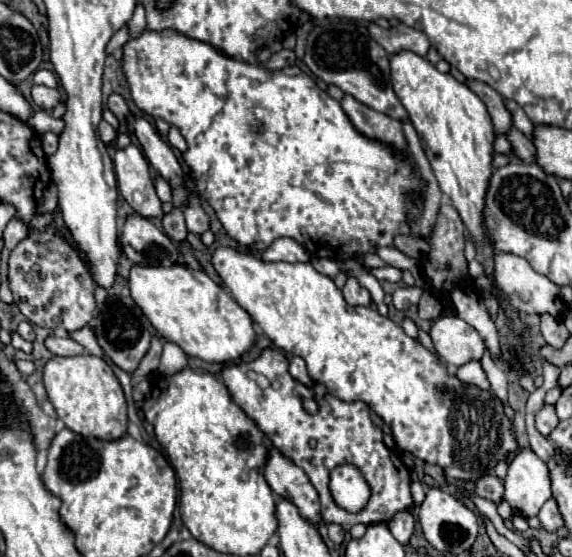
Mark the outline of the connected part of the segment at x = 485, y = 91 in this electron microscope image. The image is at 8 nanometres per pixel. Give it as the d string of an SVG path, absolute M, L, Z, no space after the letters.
M467 81L467 85L481 97L481 101L487 105L487 111L491 115L491 121L493 121L493 127L495 127L495 133L499 135L507 135L509 129L513 127L513 121L511 121L511 113L507 111L505 103L503 103L503 97L491 89L487 83L481 83L481 81Z

